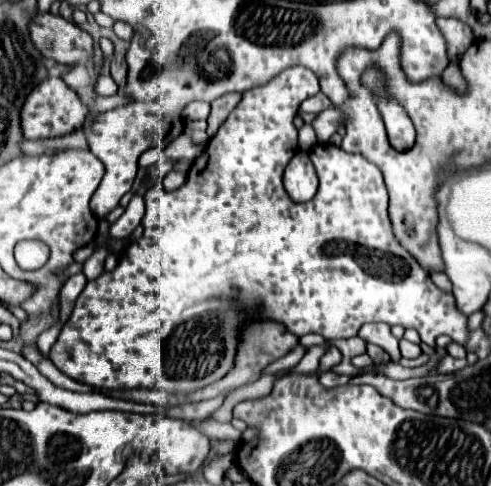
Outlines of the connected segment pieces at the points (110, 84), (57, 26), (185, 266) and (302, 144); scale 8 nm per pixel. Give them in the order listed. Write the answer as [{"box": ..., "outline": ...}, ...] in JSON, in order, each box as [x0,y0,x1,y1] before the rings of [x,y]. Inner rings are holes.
[{"box":[93,67,119,97],"outline":[[[95,67],[95,69],[97,69],[97,81],[93,83],[95,93],[97,93],[97,95],[103,95],[103,97],[107,97],[107,95],[115,95],[117,89],[119,89],[117,83],[115,83],[109,75],[103,75],[99,67]]]},{"box":[29,11,93,63],"outline":[[[39,11],[29,23],[29,37],[37,51],[57,63],[87,63],[93,59],[93,39],[61,15]]]},{"box":[49,67,469,395],"outline":[[[289,67],[283,73],[279,73],[275,79],[271,79],[267,85],[261,85],[261,87],[255,87],[255,89],[243,93],[241,103],[231,111],[231,115],[219,127],[217,135],[207,143],[207,149],[203,151],[203,155],[199,159],[195,159],[195,163],[187,175],[187,183],[171,193],[165,191],[163,185],[157,183],[143,195],[143,199],[145,199],[145,215],[141,219],[141,223],[145,225],[143,235],[137,241],[131,241],[131,245],[127,245],[129,249],[125,247],[119,253],[117,267],[111,273],[101,273],[97,279],[93,279],[85,285],[85,289],[81,291],[81,295],[75,301],[71,317],[67,319],[67,323],[63,325],[63,329],[59,333],[57,343],[49,351],[49,359],[55,363],[55,367],[61,373],[65,373],[67,377],[71,377],[75,381],[81,381],[83,385],[93,385],[93,387],[103,387],[103,389],[129,390],[138,387],[147,389],[161,387],[169,393],[189,395],[213,381],[219,381],[221,377],[225,377],[225,373],[229,369],[233,369],[237,345],[241,341],[241,329],[245,325],[249,325],[249,321],[259,321],[259,319],[277,321],[277,323],[285,325],[285,329],[289,329],[289,333],[293,333],[298,338],[309,333],[319,333],[327,341],[349,339],[349,337],[357,335],[361,325],[381,321],[387,325],[413,327],[421,335],[421,341],[433,349],[435,349],[435,339],[439,335],[449,335],[455,343],[461,343],[461,345],[467,341],[467,335],[469,335],[467,315],[463,315],[455,307],[453,295],[439,291],[433,285],[431,277],[421,269],[421,265],[417,265],[417,261],[401,245],[397,245],[397,239],[391,231],[391,221],[387,215],[387,189],[383,183],[383,175],[373,163],[369,163],[361,155],[345,153],[343,149],[333,147],[331,143],[317,143],[311,149],[311,161],[313,161],[315,169],[319,165],[317,195],[307,203],[295,203],[285,193],[281,175],[297,147],[297,129],[293,125],[293,117],[297,115],[301,101],[305,101],[307,97],[317,95],[317,93],[319,93],[319,81],[317,81],[315,73],[305,67]]]},{"box":[298,124,317,151],"outline":[[[304,124],[298,130],[298,145],[301,150],[308,151],[317,143],[317,137],[311,124]]]}]

